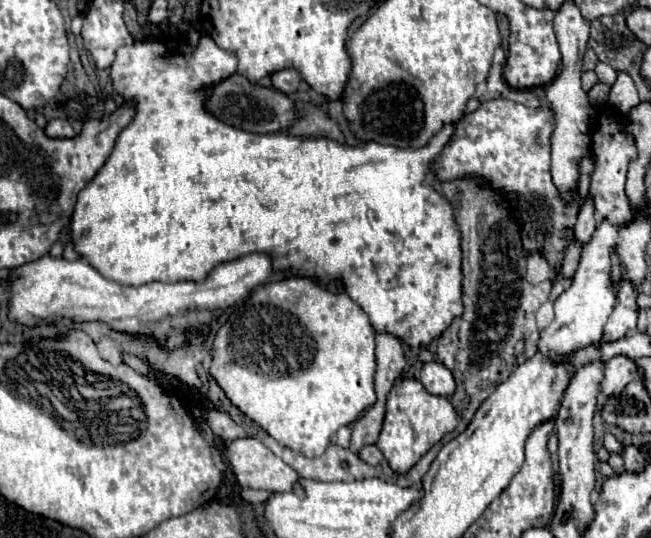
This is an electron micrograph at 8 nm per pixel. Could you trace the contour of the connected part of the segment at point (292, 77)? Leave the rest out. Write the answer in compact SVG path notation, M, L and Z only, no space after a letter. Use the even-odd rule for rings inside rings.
M281 70L271 76L271 84L283 94L293 94L301 84L301 76L297 70Z

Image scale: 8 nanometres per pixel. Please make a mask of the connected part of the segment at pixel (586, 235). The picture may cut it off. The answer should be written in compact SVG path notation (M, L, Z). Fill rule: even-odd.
M585 200L585 206L581 208L581 212L577 216L577 222L575 222L575 228L573 228L573 236L583 246L583 244L587 244L587 240L591 240L593 232L595 232L593 204L591 204L591 200Z

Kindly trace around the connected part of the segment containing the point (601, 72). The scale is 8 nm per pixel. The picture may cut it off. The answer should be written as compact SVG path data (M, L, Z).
M597 64L595 74L597 74L599 82L603 82L603 84L607 84L607 86L613 86L615 80L617 80L617 72L615 72L609 64Z

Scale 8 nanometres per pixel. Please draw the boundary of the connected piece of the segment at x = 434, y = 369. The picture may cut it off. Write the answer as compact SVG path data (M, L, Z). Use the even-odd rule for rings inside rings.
M441 362L423 364L419 380L429 394L437 394L437 396L453 396L457 388L453 374Z

